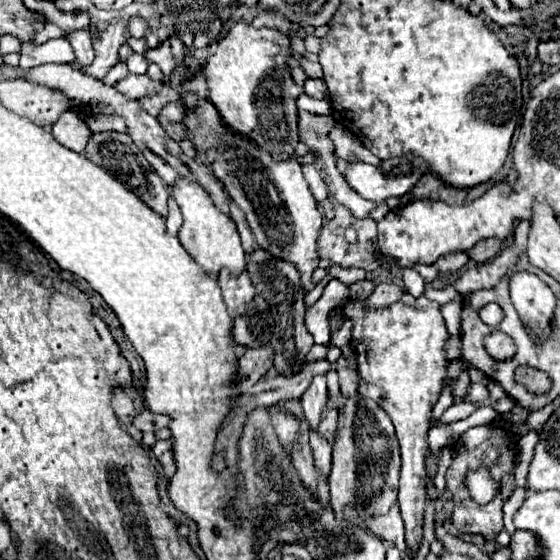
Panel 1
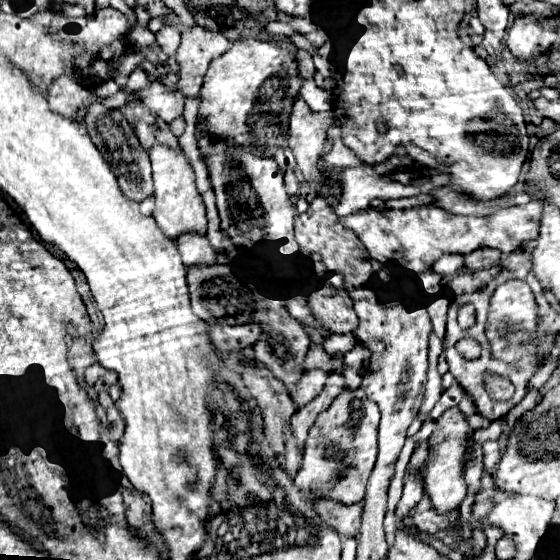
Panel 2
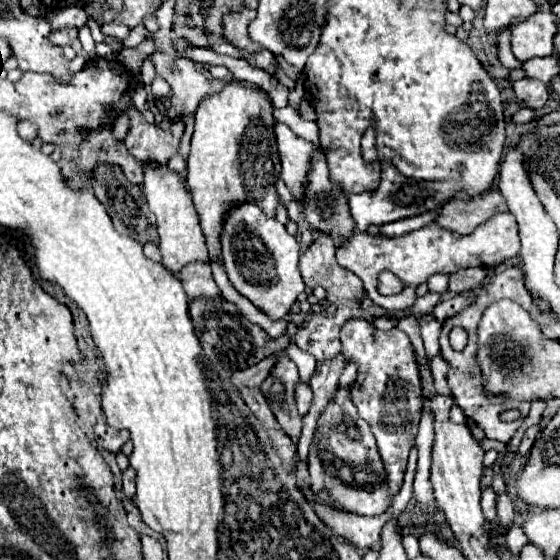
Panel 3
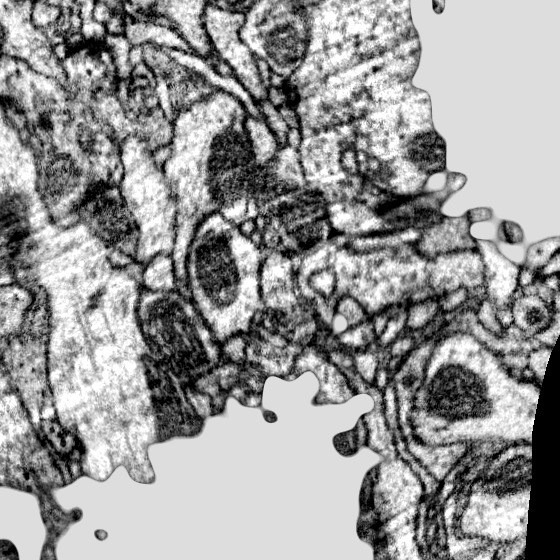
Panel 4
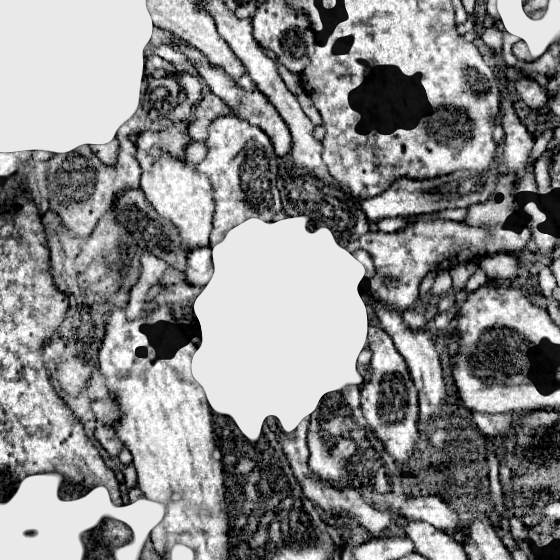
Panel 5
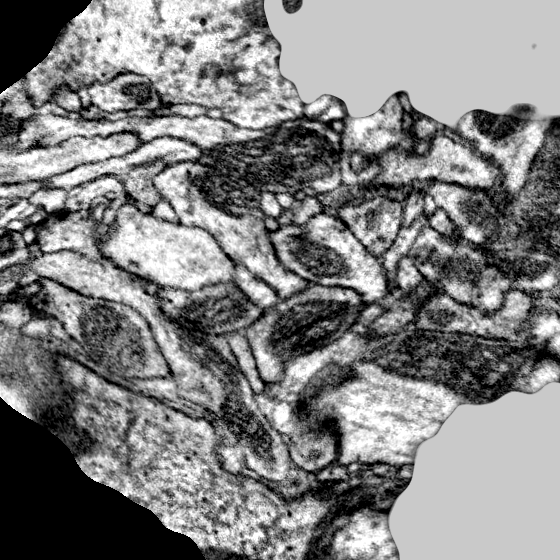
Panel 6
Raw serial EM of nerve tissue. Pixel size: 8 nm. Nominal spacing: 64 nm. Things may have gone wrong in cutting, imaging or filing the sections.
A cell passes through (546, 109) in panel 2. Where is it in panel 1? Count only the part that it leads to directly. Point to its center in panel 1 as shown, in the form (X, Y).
(549, 52)

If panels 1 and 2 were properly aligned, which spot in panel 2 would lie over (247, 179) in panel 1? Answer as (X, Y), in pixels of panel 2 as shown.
(223, 159)

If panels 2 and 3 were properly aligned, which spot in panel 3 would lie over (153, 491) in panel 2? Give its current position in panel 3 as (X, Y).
(168, 528)

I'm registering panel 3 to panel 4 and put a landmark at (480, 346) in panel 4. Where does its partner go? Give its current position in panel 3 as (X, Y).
(526, 310)

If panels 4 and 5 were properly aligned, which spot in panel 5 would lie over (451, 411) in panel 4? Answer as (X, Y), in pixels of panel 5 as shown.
(505, 374)

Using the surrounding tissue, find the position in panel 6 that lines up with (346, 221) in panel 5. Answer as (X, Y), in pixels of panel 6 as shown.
(313, 145)

